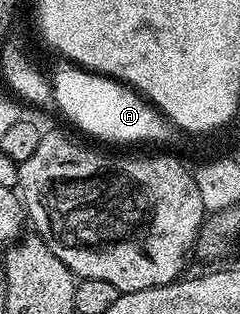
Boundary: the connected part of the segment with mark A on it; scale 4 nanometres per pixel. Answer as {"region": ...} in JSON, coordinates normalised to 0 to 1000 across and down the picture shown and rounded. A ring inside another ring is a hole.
{"region":[[[304,201],[304,207],[313,207],[313,226],[221,226],[221,274],[229,287],[229,331],[242,354],[263,357],[321,408],[350,411],[371,433],[417,436],[429,449],[663,449],[675,436],[696,436],[721,420],[717,401],[700,389],[700,366],[679,357],[658,325],[629,312],[629,296],[567,268],[558,252],[538,248],[538,242],[508,242],[500,232],[429,232],[429,245],[413,252],[413,239],[388,239],[379,204]]]}

